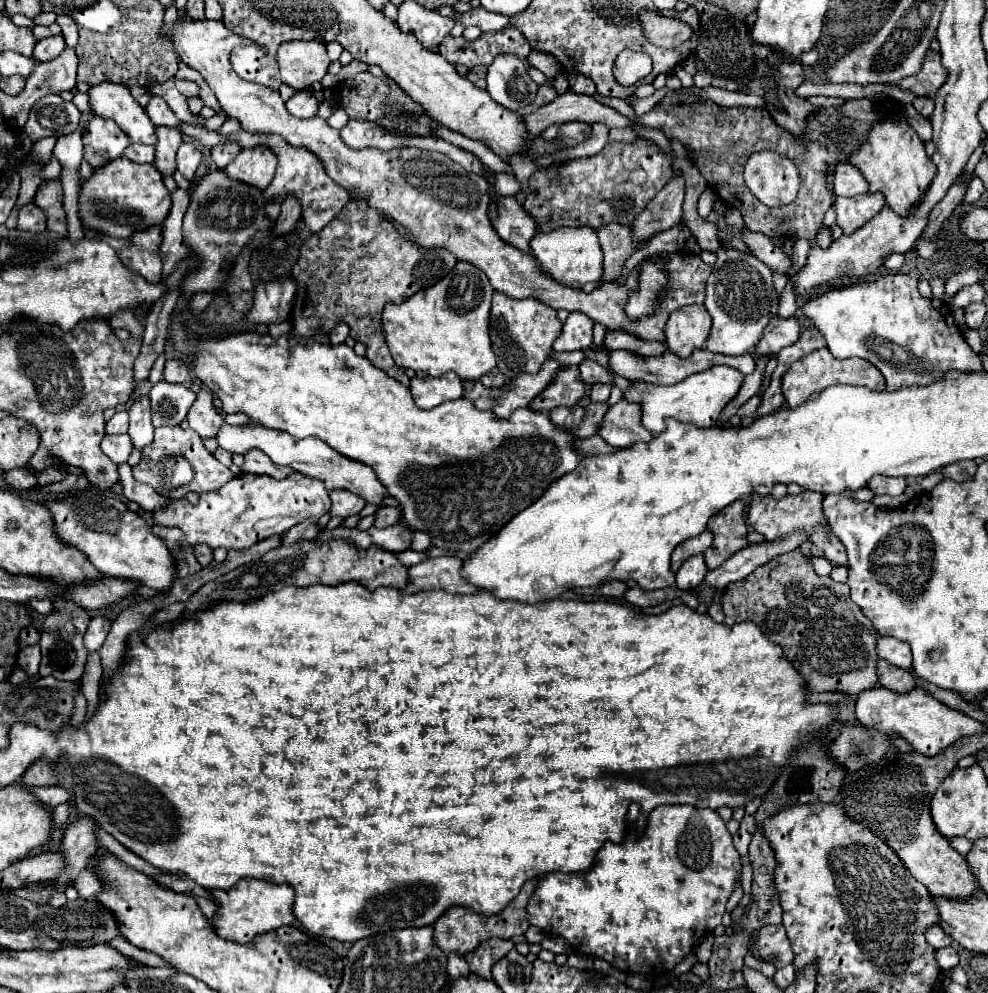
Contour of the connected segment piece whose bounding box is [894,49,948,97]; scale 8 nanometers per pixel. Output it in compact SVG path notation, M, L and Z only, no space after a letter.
M928 49L922 61L922 69L916 75L904 77L894 85L900 87L902 91L914 93L916 97L930 97L944 85L946 77L948 77L948 71L940 63L940 53L934 49Z

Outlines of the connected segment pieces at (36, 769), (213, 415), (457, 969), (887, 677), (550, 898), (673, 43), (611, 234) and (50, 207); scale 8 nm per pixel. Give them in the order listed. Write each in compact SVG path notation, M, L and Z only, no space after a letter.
M36 761L22 777L24 783L32 783L32 785L38 785L38 787L44 787L44 785L56 785L56 777L54 777L54 771L44 763L44 761Z
M198 391L196 401L188 411L188 423L190 429L196 431L200 437L216 437L216 429L220 429L224 419L222 415L218 415L210 391Z
M450 953L448 955L448 975L450 977L460 977L460 975L468 975L470 973L470 969L468 969L468 963L466 963L466 959L460 955L458 957L458 953Z
M880 659L876 663L876 673L878 673L878 685L888 687L896 693L908 693L908 689L914 689L914 677L910 671L896 669L896 665Z
M658 805L656 809L650 811L646 827L642 831L642 835L636 829L628 829L628 835L624 837L622 843L604 843L602 849L596 853L596 863L582 871L582 873L548 873L538 889L534 891L530 903L528 903L528 921L530 925L538 927L544 933L552 933L552 935L560 935L564 937L574 949L586 949L586 955L592 957L602 957L604 961L608 961L612 967L624 971L624 973L650 973L650 975L662 975L664 971L674 969L684 955L692 953L698 939L702 939L704 935L708 935L710 931L714 931L720 923L722 923L722 915L726 911L726 901L728 897L734 893L736 887L736 879L742 871L742 863L740 863L740 853L736 851L734 843L732 843L732 835L728 833L722 817L718 815L718 811L714 809L698 809L694 805Z
M640 11L638 13L642 33L656 47L678 47L692 37L692 27L660 15L658 11Z
M604 225L598 229L600 245L604 251L604 281L614 281L620 277L626 259L648 241L634 241L630 237L630 227L624 225Z
M44 183L36 193L36 205L44 209L48 217L48 229L58 233L60 237L68 235L66 229L66 215L62 209L62 183Z

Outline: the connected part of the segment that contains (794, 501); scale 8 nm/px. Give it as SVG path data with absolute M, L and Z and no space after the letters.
M800 493L796 497L786 495L782 499L774 499L774 497L752 497L750 501L750 509L748 509L748 523L766 537L766 541L776 541L782 539L786 535L792 535L796 531L806 531L808 541L822 551L822 557L826 557L830 563L840 563L846 565L846 553L844 553L844 545L834 537L828 535L826 529L826 519L822 513L822 501L824 495L822 493Z

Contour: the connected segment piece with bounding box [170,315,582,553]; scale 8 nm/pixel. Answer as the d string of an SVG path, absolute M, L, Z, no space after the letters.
M176 315L172 319L172 323L170 323L170 343L172 343L174 351L190 357L192 367L194 367L194 375L222 401L222 409L224 409L226 415L228 413L244 413L250 421L260 423L260 425L264 425L268 429L288 431L296 439L304 439L304 437L310 437L310 435L318 437L326 445L330 445L334 451L338 451L340 455L372 467L376 477L378 477L378 481L388 491L388 495L392 495L400 503L400 509L404 513L406 525L410 529L418 529L418 531L428 533L434 547L454 549L454 551L462 551L462 553L476 551L488 539L492 539L514 515L518 515L528 505L532 505L538 497L542 497L542 493L546 491L546 487L550 483L554 483L562 475L566 475L572 469L576 469L576 465L582 461L582 457L572 447L572 439L576 439L576 437L566 435L560 429L556 429L556 425L552 425L548 413L536 413L536 411L532 411L528 407L522 407L522 409L516 409L508 419L498 419L496 415L492 415L488 411L476 409L464 397L462 399L454 399L454 401L444 401L440 407L434 407L434 409L428 409L428 411L418 409L414 405L414 399L412 399L408 387L404 387L402 383L398 383L392 377L388 377L382 369L374 367L366 357L358 357L354 353L354 349L350 349L348 345L344 345L344 343L330 345L328 335L324 331L316 331L316 335L312 335L312 337L294 337L294 335L290 337L290 333L284 333L278 339L272 339L270 333L260 335L256 331L246 331L246 333L226 335L226 337L220 337L220 339L194 339L194 337L188 335L188 329L184 327L182 319Z

